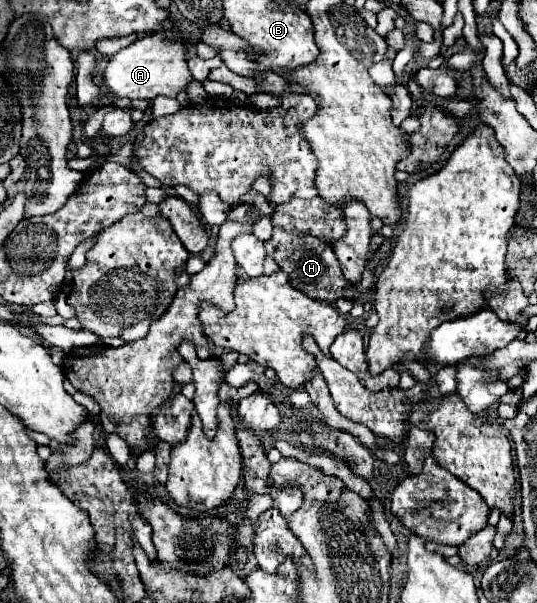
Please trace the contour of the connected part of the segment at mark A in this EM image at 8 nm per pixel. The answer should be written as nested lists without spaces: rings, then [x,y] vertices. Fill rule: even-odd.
[[[170,29],[152,35],[144,35],[126,49],[112,55],[104,69],[104,85],[114,97],[128,99],[148,99],[152,101],[158,95],[176,97],[178,91],[186,89],[192,81],[192,75],[186,67],[186,45],[182,31]]]

